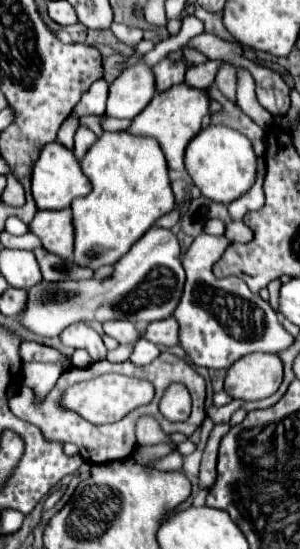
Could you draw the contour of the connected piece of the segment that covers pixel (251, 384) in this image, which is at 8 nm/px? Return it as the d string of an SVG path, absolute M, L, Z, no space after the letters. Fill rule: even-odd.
M251 354L239 358L225 378L225 392L239 400L263 400L277 392L283 380L283 364L277 354Z

